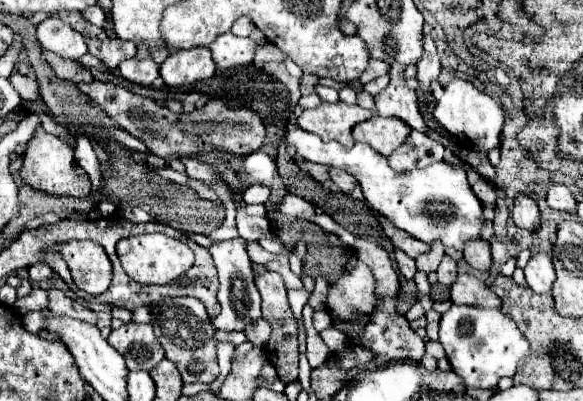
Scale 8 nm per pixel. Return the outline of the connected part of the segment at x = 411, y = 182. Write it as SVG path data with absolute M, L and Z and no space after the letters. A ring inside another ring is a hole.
M302 128L288 130L284 138L288 144L294 146L296 156L324 166L344 168L348 174L356 176L366 196L366 202L372 206L372 210L384 214L384 218L388 218L396 228L408 232L412 238L422 240L426 244L440 240L444 246L452 246L458 252L464 250L464 244L468 240L480 238L480 230L486 218L482 214L482 202L474 196L466 180L464 168L446 162L436 162L424 170L396 174L388 166L382 154L376 154L368 144L362 142L356 142L352 148L344 148L338 142L324 142L316 134L304 132ZM438 168L452 168L452 170L440 174ZM424 174L426 174L426 186L424 186Z

